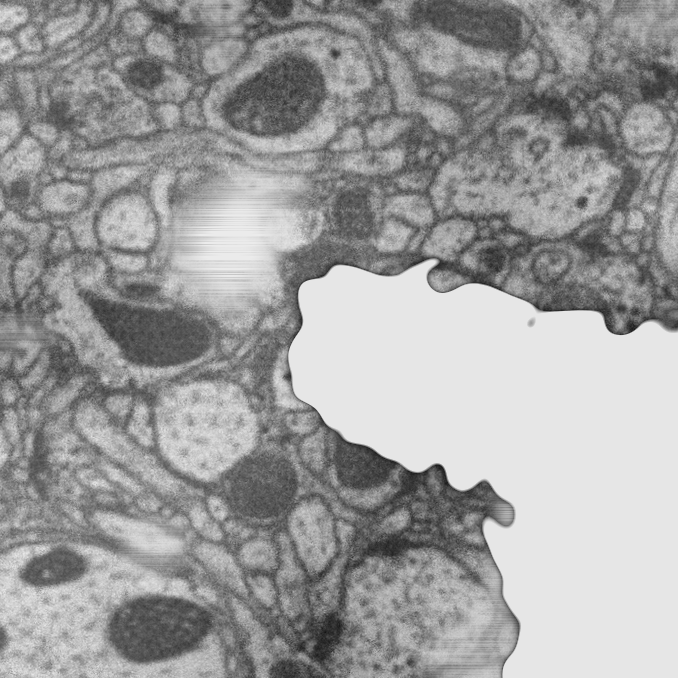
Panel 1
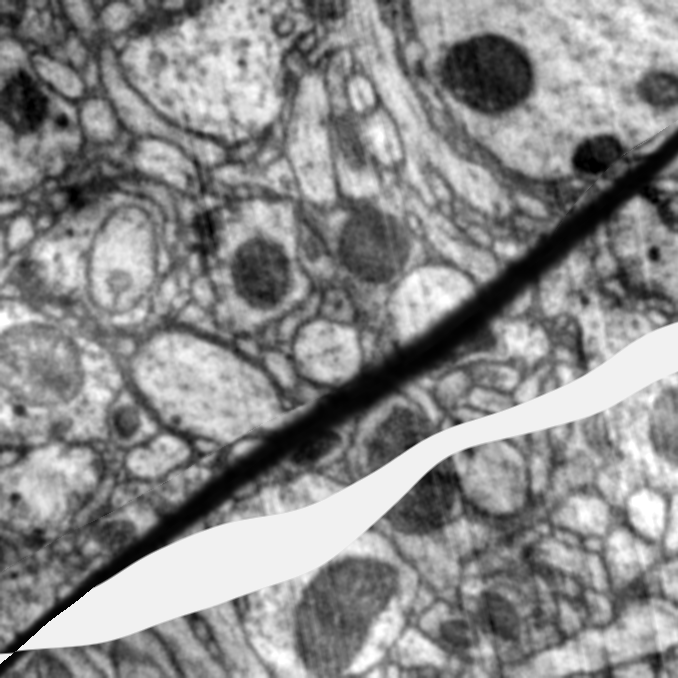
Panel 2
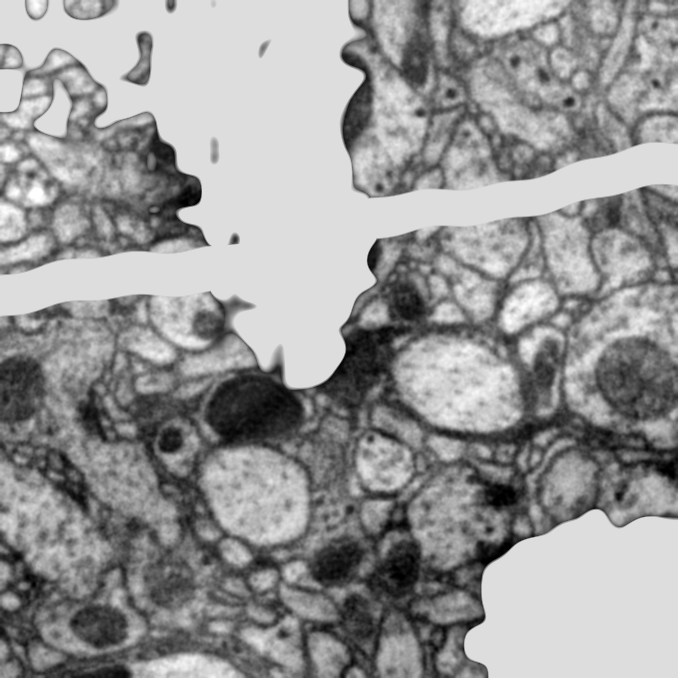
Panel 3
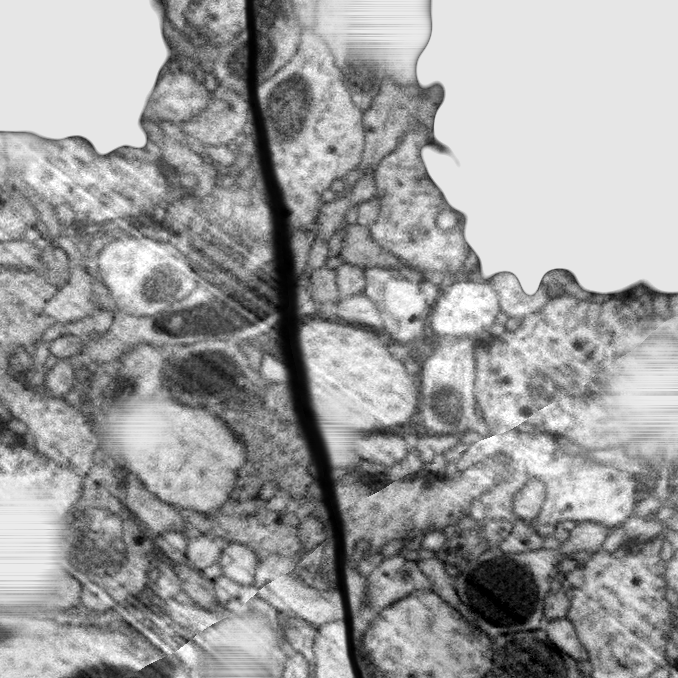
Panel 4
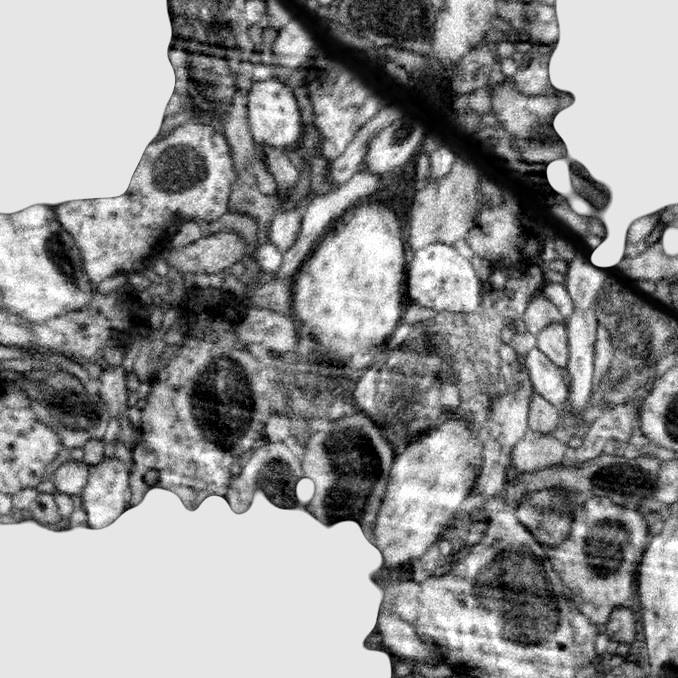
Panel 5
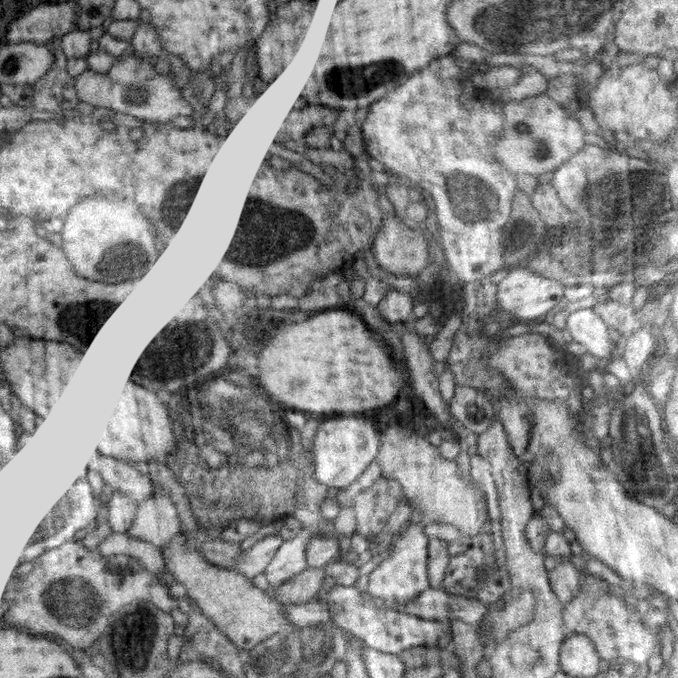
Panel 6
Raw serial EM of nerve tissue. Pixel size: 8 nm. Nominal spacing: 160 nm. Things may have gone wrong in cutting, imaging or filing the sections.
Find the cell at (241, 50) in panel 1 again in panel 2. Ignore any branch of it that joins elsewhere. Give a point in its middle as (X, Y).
(413, 649)

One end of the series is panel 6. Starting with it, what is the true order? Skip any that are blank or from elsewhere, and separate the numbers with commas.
6, 5, 4, 3, 2, 1

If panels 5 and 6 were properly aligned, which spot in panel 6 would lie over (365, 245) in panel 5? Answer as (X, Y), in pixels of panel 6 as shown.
(383, 380)

